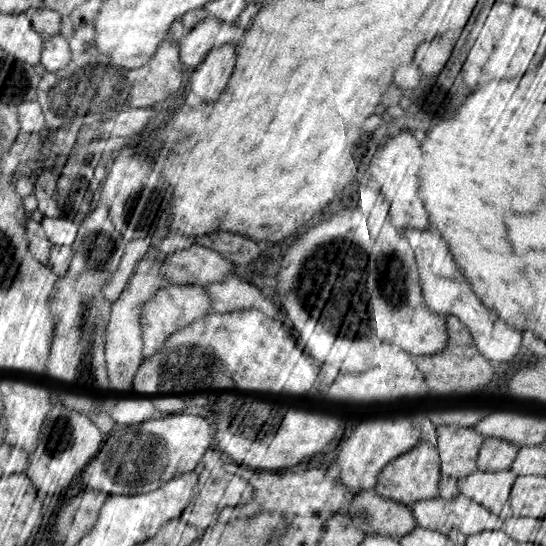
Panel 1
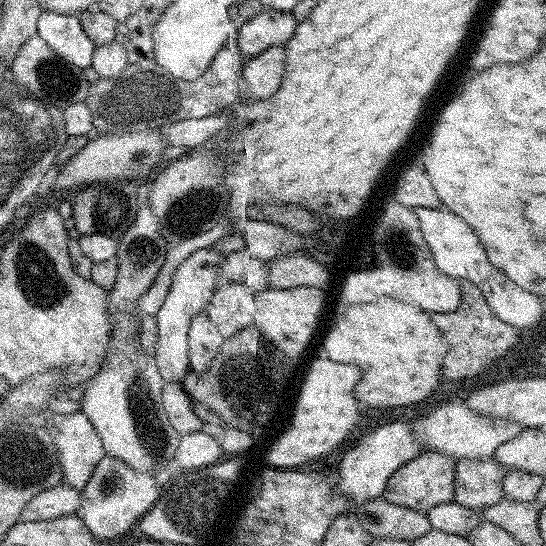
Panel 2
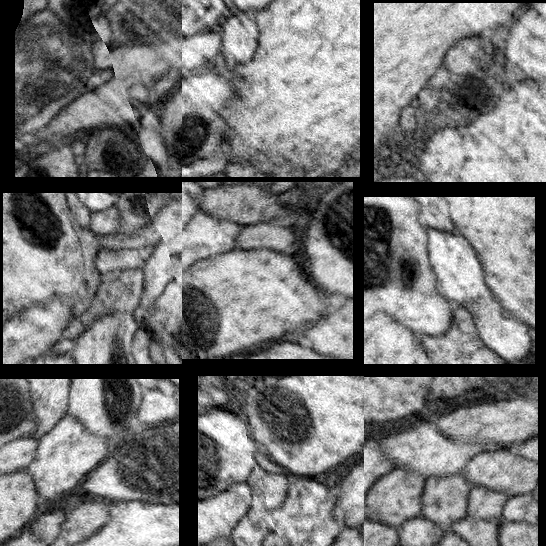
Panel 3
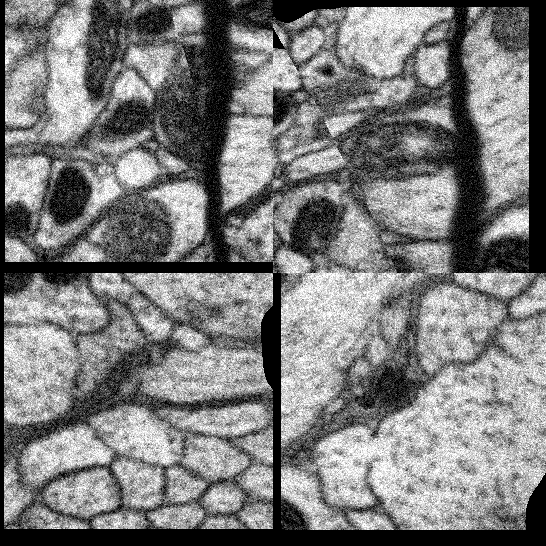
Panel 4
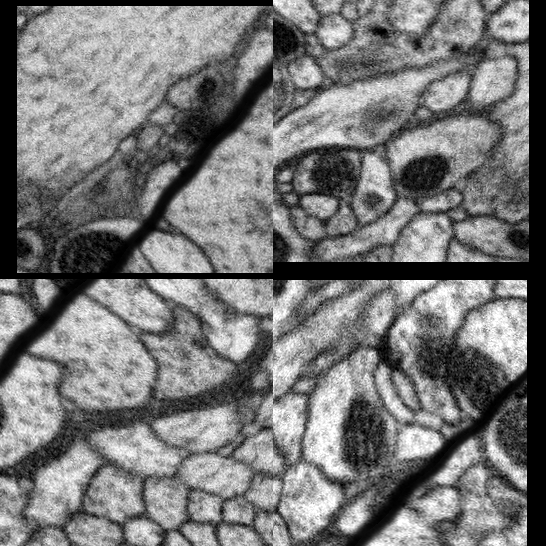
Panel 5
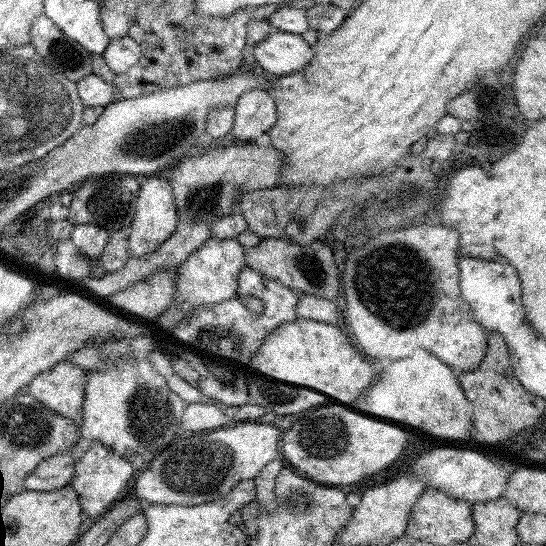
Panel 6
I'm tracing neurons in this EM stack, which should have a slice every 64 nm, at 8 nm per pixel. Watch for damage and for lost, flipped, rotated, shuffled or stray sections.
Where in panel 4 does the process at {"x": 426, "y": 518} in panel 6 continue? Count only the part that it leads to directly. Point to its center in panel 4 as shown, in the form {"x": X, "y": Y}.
{"x": 94, "y": 492}

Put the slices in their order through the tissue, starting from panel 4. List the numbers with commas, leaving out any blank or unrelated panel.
4, 1, 2, 3, 5, 6

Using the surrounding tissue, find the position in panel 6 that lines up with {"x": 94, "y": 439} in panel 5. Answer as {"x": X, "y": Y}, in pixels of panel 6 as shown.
{"x": 426, "y": 459}

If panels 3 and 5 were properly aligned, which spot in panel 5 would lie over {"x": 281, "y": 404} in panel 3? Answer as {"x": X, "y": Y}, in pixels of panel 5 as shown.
{"x": 519, "y": 426}

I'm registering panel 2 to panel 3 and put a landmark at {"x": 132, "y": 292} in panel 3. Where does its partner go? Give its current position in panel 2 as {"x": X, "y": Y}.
{"x": 152, "y": 340}

